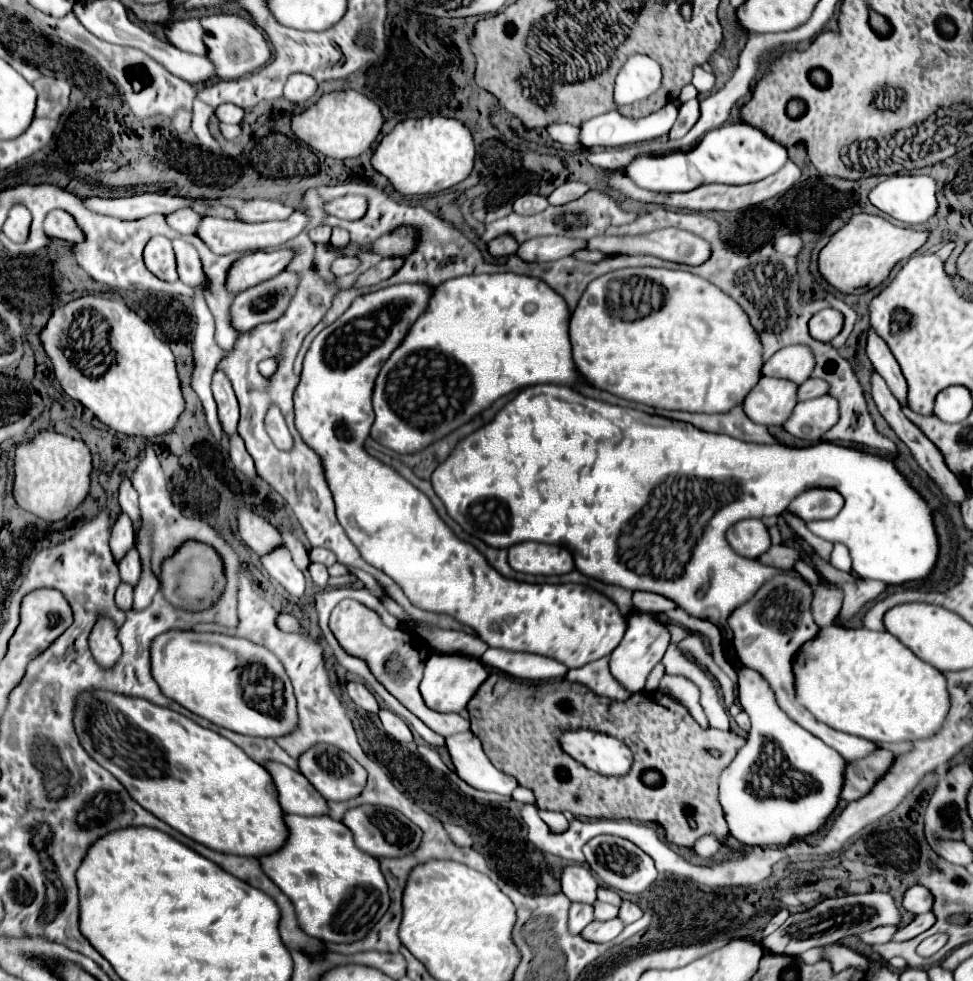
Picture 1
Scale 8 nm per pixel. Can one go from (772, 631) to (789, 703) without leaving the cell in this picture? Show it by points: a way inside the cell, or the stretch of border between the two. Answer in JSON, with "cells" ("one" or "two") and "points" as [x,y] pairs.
{"cells":"one","points":[[790,698]]}

